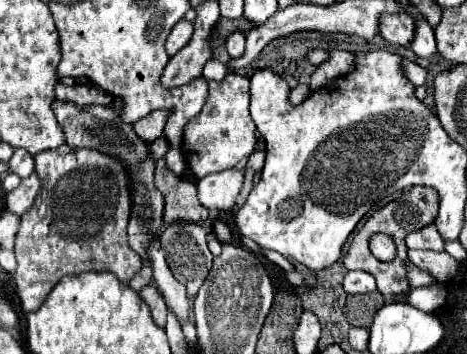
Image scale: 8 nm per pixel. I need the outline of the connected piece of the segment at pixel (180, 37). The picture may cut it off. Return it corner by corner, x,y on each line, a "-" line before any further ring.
181,19
181,21
173,27
173,31
169,33
169,37
167,37
167,43
165,43
167,53
173,57
179,49
183,49
183,47
189,43
191,35
193,35
193,23

